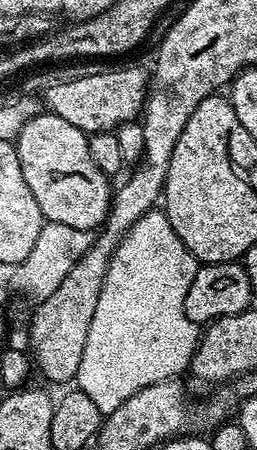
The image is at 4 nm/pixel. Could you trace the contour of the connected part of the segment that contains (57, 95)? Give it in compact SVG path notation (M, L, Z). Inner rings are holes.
M112 68L109 72L92 72L89 76L76 76L73 80L64 80L61 84L52 84L42 95L42 104L47 111L58 118L66 118L70 126L78 126L85 134L115 130L121 124L131 124L143 113L144 101L148 98L150 76L140 68Z

